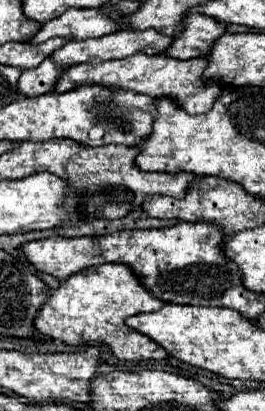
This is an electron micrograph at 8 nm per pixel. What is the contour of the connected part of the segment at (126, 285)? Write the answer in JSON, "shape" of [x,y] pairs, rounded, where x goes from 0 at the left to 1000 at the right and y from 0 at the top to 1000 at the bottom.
{"shape":[[[385,642],[362,652],[325,652],[242,681],[181,720],[181,735],[136,769],[128,793],[143,808],[204,827],[234,827],[264,842],[317,842],[340,832],[408,837],[453,876],[611,876],[634,871],[634,856],[558,818],[483,798],[468,783],[483,769],[558,754],[604,754],[611,745],[619,735],[581,725],[536,696],[536,686],[521,686],[521,672],[498,662],[491,647]]]}

